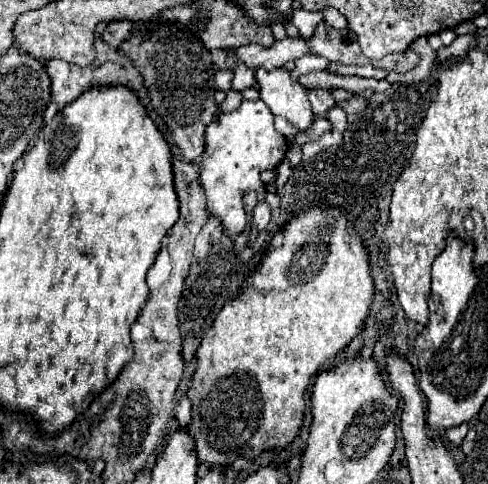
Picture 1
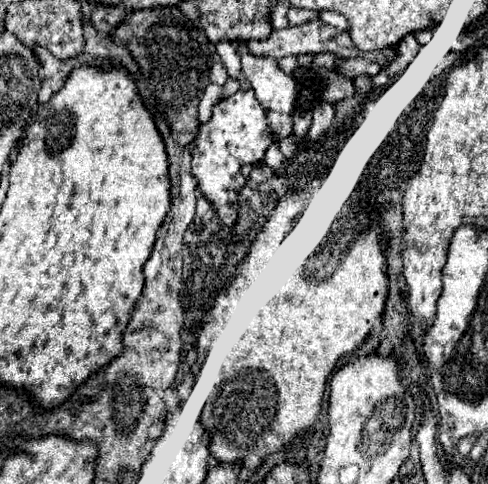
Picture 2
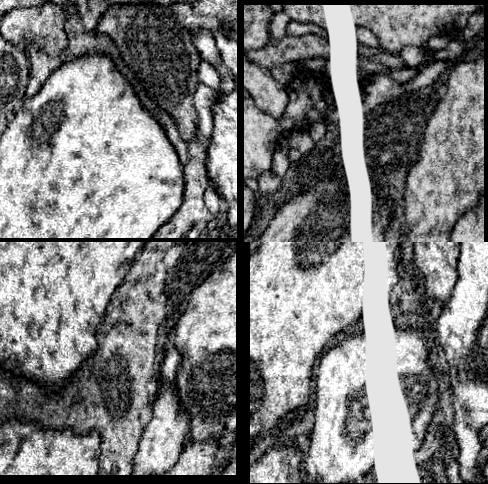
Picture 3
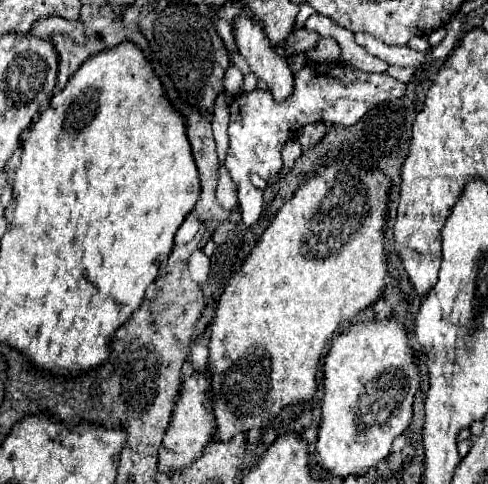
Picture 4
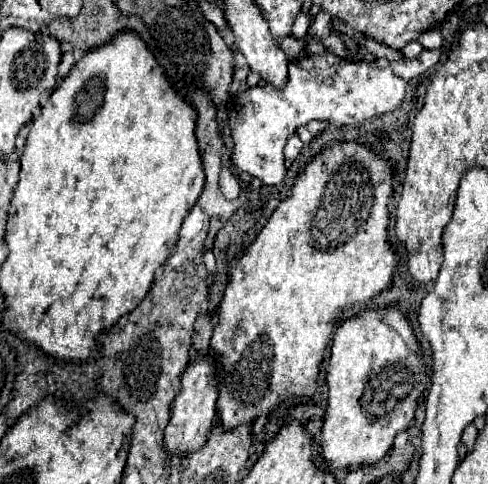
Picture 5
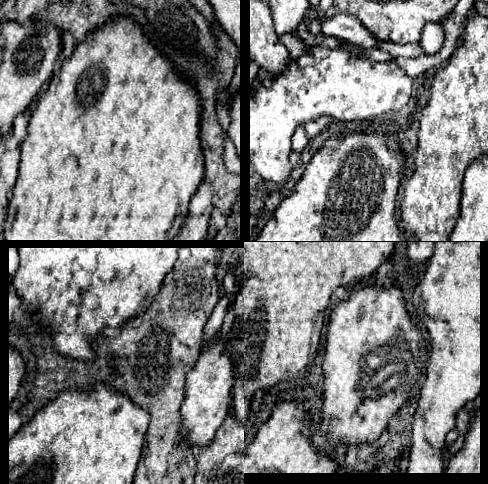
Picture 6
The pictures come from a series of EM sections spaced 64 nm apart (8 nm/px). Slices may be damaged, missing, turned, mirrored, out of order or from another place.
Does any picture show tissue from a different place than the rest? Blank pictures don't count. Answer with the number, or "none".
none

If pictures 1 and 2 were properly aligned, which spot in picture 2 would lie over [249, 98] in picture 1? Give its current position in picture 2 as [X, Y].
[239, 92]

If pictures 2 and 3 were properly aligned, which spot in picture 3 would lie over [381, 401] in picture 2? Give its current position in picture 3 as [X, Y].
[361, 394]

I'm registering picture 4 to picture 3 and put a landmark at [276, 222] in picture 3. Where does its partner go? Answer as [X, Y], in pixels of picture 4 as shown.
[284, 217]

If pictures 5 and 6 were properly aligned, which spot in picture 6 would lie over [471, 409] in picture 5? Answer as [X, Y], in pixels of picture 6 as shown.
[462, 397]

